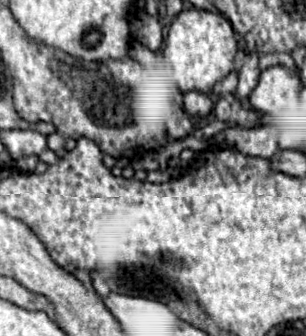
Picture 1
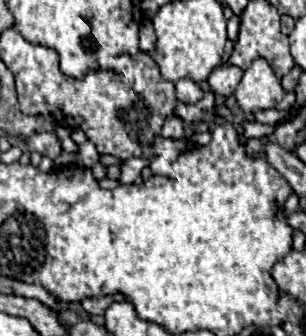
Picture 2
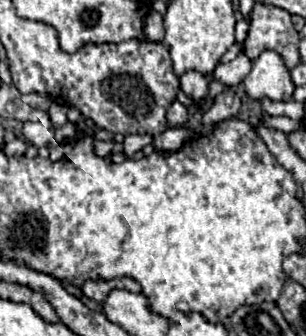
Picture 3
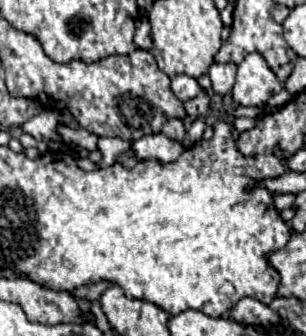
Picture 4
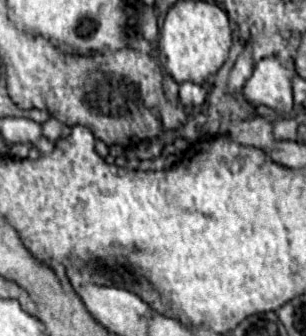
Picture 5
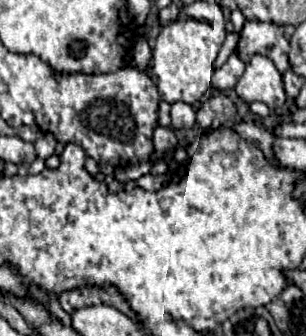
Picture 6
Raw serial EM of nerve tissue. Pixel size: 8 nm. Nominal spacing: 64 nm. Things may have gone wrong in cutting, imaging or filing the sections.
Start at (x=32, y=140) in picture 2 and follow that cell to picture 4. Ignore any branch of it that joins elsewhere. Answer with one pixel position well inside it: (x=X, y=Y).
(x=43, y=126)

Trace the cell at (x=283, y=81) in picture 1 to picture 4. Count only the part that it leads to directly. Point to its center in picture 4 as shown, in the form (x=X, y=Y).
(x=256, y=83)

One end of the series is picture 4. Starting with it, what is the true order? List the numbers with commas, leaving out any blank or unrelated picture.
4, 2, 3, 6, 5, 1

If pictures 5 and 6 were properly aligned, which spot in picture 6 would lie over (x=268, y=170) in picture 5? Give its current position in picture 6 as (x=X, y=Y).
(x=260, y=165)

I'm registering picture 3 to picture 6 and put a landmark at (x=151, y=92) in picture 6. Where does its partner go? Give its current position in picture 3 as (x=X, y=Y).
(x=162, y=59)

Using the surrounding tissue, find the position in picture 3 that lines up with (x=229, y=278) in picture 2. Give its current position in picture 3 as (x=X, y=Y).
(x=223, y=257)

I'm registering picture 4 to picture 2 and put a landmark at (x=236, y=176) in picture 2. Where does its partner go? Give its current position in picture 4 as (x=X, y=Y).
(x=236, y=168)

